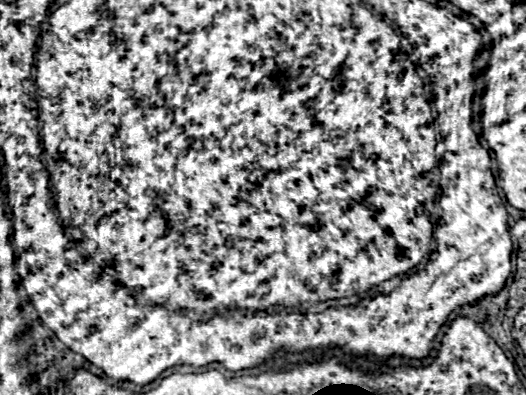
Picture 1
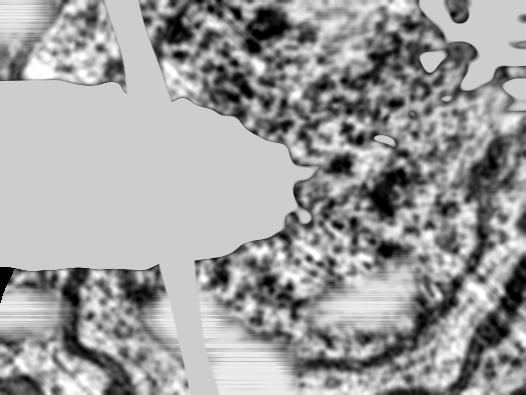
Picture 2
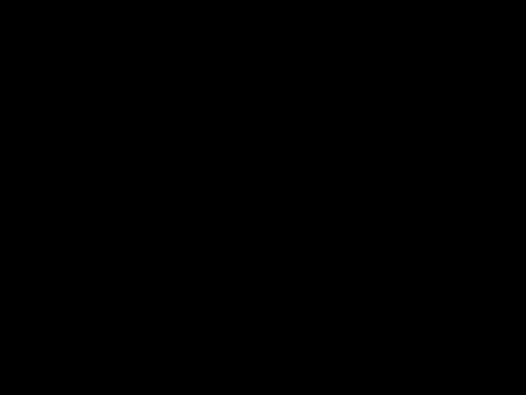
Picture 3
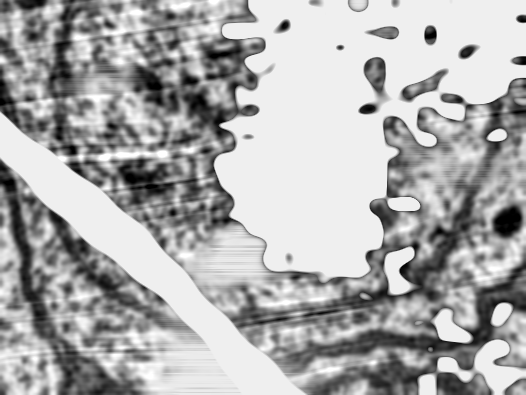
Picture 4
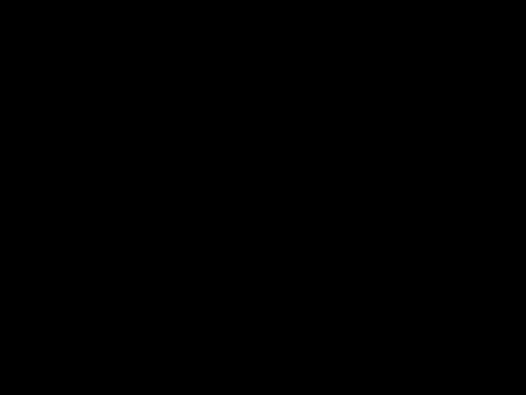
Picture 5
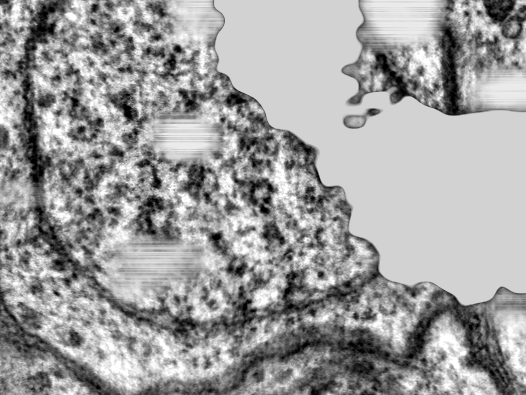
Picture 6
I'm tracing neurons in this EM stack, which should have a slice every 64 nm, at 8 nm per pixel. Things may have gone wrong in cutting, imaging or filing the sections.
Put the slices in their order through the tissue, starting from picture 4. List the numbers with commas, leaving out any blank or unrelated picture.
4, 2, 1, 6

